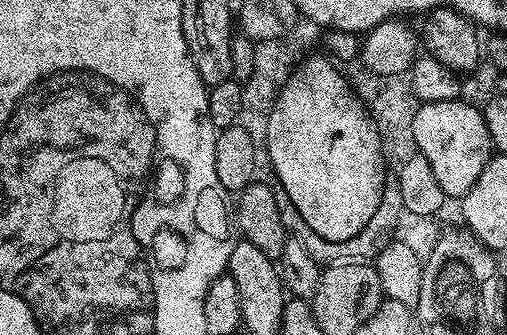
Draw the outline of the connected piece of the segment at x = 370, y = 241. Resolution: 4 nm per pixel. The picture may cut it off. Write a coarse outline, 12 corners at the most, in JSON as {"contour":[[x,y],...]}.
{"contour":[[386,177],[381,203],[351,240],[329,242],[298,219],[273,186],[286,231],[322,264],[376,259],[405,214],[399,180]]}

